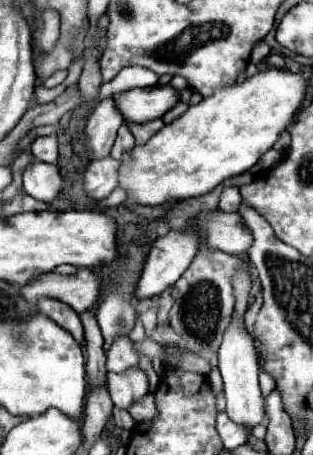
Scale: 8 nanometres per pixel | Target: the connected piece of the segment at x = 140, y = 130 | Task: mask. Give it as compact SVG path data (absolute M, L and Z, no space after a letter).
M152 120L152 122L144 122L144 124L130 124L130 122L126 122L126 126L134 134L136 144L146 144L146 140L150 140L152 132L158 132L164 126L164 122L162 120Z

